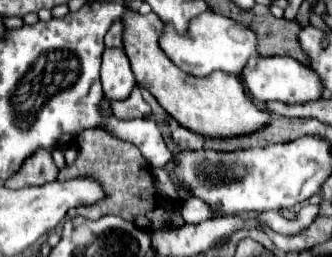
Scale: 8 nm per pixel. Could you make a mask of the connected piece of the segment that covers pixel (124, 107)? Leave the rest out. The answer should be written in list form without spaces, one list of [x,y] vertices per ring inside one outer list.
[[[134,87],[132,95],[128,99],[124,99],[124,101],[112,101],[110,105],[114,105],[114,115],[116,117],[150,117],[152,115],[152,109],[142,99],[138,87]]]

